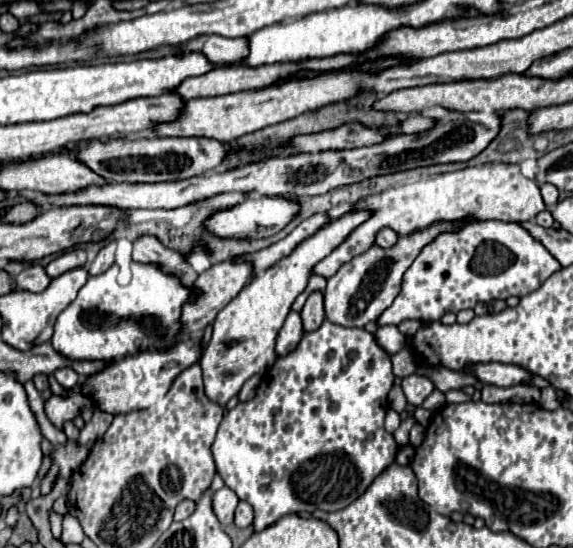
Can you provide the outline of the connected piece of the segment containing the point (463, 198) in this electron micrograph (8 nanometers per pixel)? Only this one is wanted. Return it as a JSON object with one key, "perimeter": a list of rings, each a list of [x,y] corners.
{"perimeter":[[[495,163],[485,167],[467,167],[453,173],[439,175],[435,179],[423,179],[399,187],[391,187],[383,193],[371,195],[353,203],[353,211],[369,211],[369,219],[361,223],[335,251],[331,251],[325,259],[321,259],[313,267],[313,275],[331,277],[337,269],[351,261],[353,257],[365,253],[371,245],[375,245],[375,235],[383,227],[391,227],[399,237],[417,233],[427,229],[439,221],[455,221],[461,215],[473,215],[481,219],[501,219],[501,221],[533,221],[541,211],[545,211],[543,197],[539,193],[539,185],[519,173],[517,165]]]}

